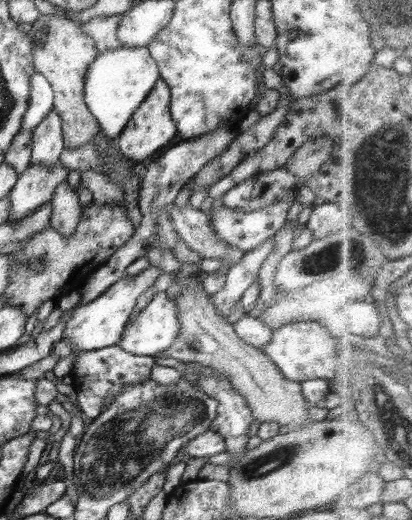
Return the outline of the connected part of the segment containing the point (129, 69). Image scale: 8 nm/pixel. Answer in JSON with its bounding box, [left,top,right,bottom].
[84,46,159,139]

